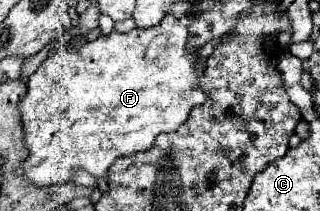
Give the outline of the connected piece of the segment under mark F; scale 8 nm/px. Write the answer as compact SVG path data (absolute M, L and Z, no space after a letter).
M167 16L149 30L133 28L127 34L111 32L93 42L52 51L37 72L27 78L27 94L19 102L25 134L25 160L21 162L25 178L37 188L49 188L53 184L71 182L77 170L85 170L95 182L107 182L109 166L117 158L149 150L161 132L177 130L191 108L207 100L207 94L197 88L205 70L195 66L199 52L189 54L189 50L185 50L189 24L191 18L173 20Z

